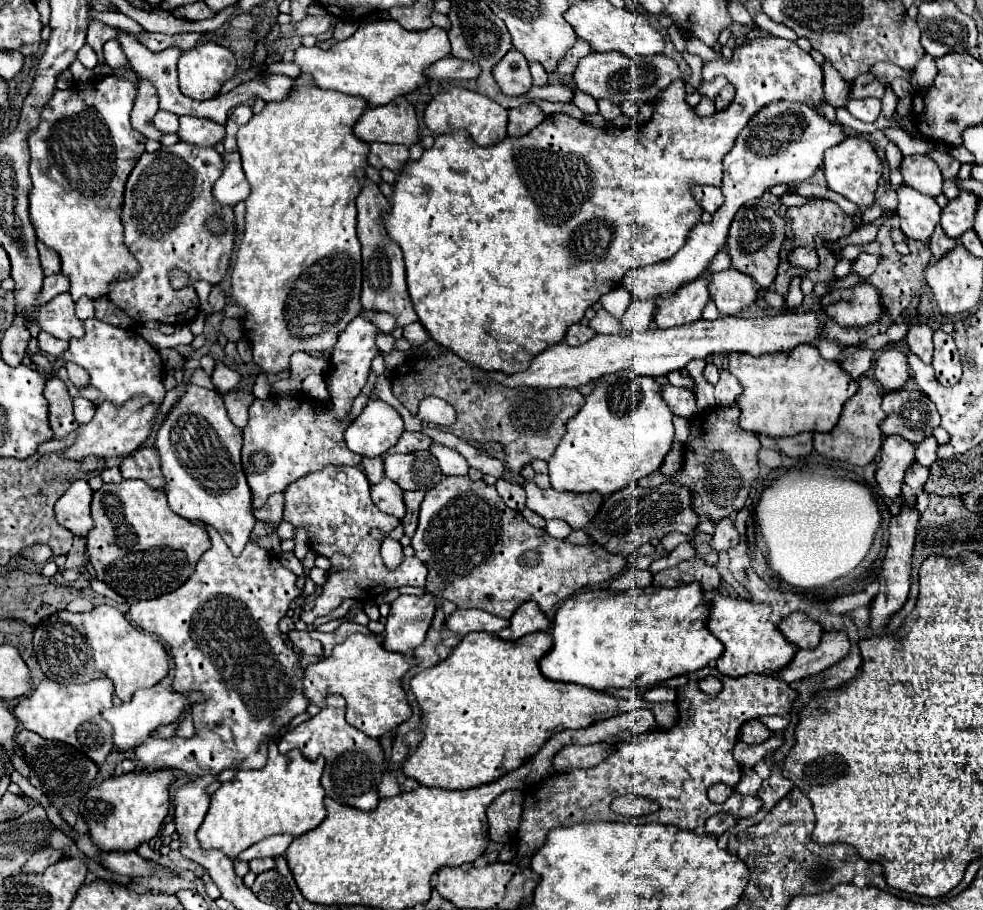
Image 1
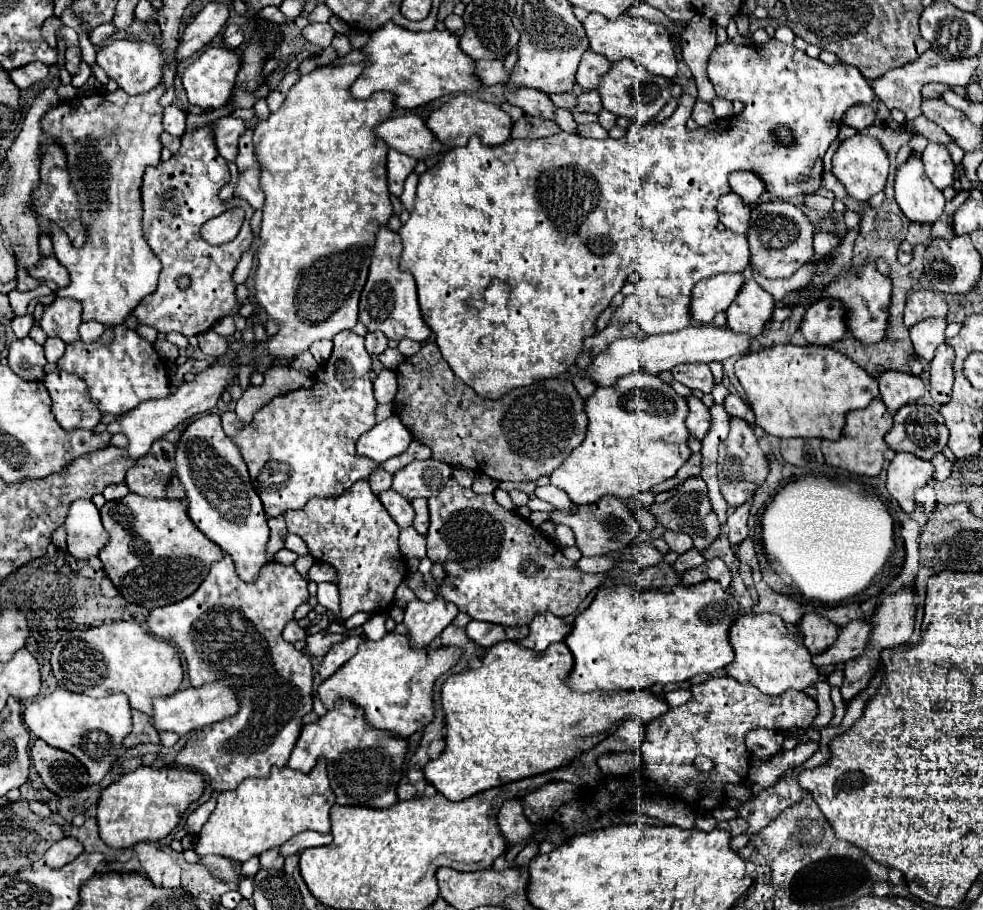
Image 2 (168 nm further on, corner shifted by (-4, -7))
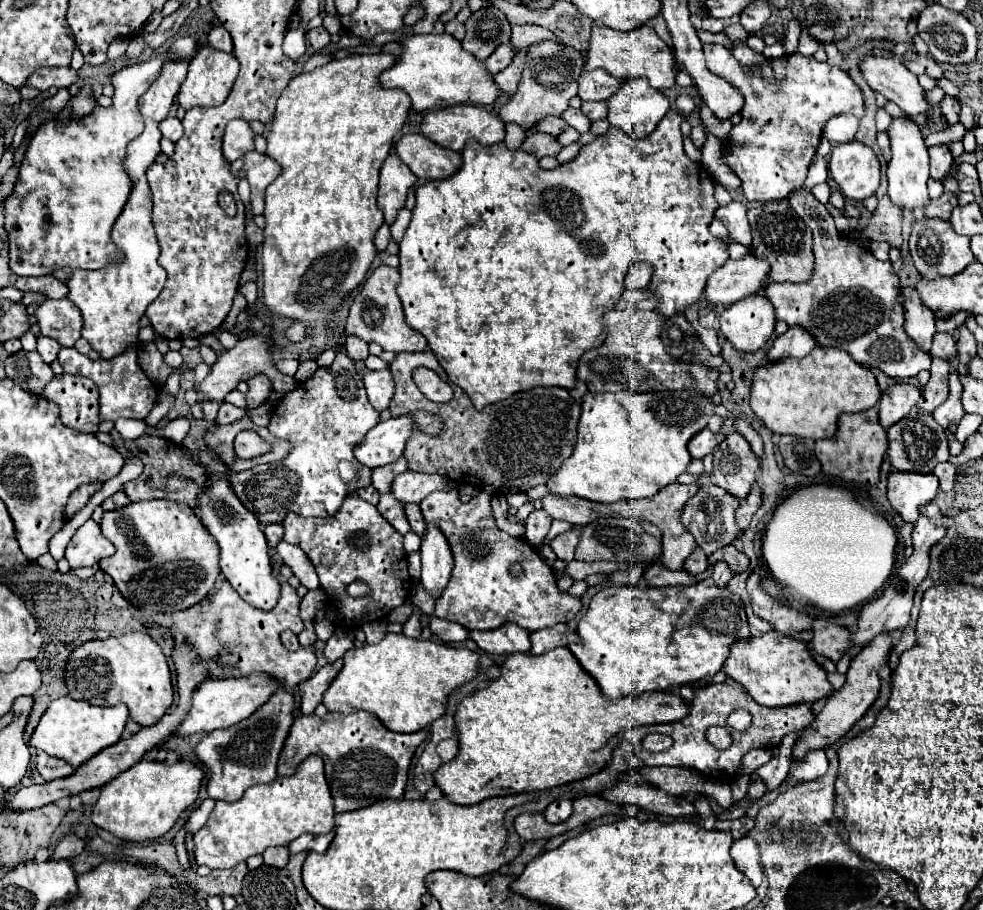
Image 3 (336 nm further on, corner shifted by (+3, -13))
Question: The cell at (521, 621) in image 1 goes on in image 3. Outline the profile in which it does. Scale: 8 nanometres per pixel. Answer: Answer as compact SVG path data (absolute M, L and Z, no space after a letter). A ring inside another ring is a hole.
M560 623L560 625L548 627L548 629L540 629L540 631L530 633L530 641L532 641L530 653L532 655L542 655L542 653L546 653L550 649L566 647L570 643L576 643L578 635L574 631L570 631L566 625Z

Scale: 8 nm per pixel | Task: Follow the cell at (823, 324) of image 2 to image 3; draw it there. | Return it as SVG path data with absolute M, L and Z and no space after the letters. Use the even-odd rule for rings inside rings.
M794 325L784 335L778 335L772 349L768 351L770 361L786 359L786 357L806 357L816 347L816 339L804 327Z

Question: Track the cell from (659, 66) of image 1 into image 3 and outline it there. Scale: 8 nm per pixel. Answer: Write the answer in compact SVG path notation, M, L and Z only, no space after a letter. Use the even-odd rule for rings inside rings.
M644 77L626 79L620 89L606 101L608 121L630 137L650 135L668 111L668 99L652 89Z

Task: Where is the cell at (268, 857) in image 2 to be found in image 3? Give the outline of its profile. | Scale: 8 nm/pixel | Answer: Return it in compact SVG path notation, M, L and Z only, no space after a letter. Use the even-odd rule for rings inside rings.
M272 847L272 849L266 849L264 851L264 865L268 867L276 867L276 869L282 869L286 863L288 863L288 849L286 847Z

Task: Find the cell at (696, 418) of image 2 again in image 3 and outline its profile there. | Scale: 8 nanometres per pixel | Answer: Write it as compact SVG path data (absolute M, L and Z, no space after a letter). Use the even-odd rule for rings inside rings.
M706 427L706 429L698 431L698 433L692 437L692 441L688 443L688 451L690 451L692 457L702 459L702 457L706 457L708 453L712 453L712 449L714 449L716 445L718 445L718 437Z

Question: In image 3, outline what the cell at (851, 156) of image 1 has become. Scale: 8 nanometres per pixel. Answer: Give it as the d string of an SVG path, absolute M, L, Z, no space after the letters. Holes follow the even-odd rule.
M848 141L834 145L828 167L846 199L864 201L872 197L880 185L880 161L864 143Z

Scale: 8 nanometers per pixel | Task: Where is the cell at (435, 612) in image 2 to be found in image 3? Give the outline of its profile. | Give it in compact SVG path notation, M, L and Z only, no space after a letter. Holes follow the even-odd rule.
M432 525L428 527L428 531L422 539L420 555L422 555L420 583L424 585L426 593L436 601L440 597L440 593L444 591L444 587L450 579L450 571L452 571L452 551L448 549L448 541L440 533L440 529L436 529Z

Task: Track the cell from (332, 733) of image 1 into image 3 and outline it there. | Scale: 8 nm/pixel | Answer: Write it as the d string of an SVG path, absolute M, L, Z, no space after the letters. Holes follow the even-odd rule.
M336 711L326 717L296 715L278 759L278 775L294 775L306 757L320 755L336 813L362 809L382 799L402 799L412 755L426 735L428 729L416 733L388 731L378 717L368 711L354 711L350 715Z

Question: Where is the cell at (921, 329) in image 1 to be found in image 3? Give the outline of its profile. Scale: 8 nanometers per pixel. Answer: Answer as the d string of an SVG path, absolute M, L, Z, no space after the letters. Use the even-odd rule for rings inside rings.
M902 289L902 295L906 297L906 301L904 301L904 315L906 315L904 331L908 333L908 337L912 337L914 343L918 343L918 347L922 351L930 351L934 333L938 331L934 315L928 307L924 307L924 303L920 301L920 297L914 289Z

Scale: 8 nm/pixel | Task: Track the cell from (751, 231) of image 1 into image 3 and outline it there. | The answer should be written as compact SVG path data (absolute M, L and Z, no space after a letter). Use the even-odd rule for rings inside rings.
M786 201L766 203L760 207L748 209L748 221L752 227L752 245L750 253L770 263L768 281L770 283L802 283L812 275L812 231L808 225L796 215L796 211Z

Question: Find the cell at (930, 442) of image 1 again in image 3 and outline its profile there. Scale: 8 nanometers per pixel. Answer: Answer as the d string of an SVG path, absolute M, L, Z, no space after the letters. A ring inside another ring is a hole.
M940 463L934 469L934 475L940 479L940 491L950 491L956 477L956 467L952 463Z

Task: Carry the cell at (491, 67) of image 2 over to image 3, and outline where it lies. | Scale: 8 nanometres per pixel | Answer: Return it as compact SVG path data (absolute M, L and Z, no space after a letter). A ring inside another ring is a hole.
M508 43L508 45L500 45L500 49L496 49L496 53L492 53L492 57L488 57L488 59L484 61L488 75L494 77L496 73L500 73L504 67L510 65L512 57L514 57L512 45L510 45L510 43Z

